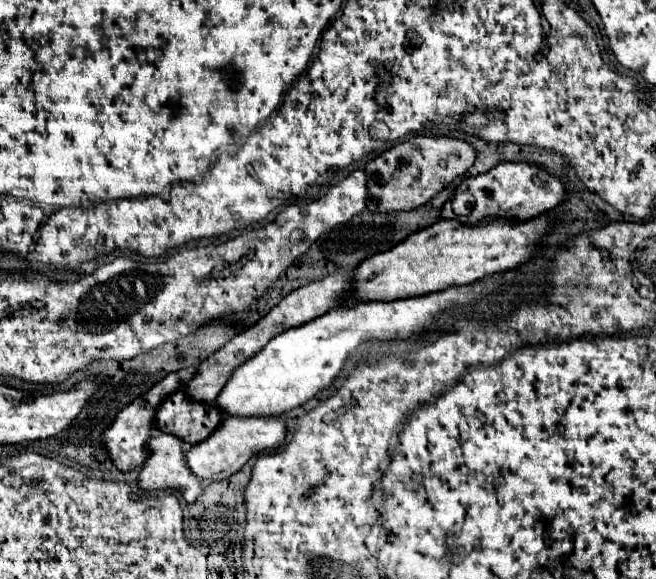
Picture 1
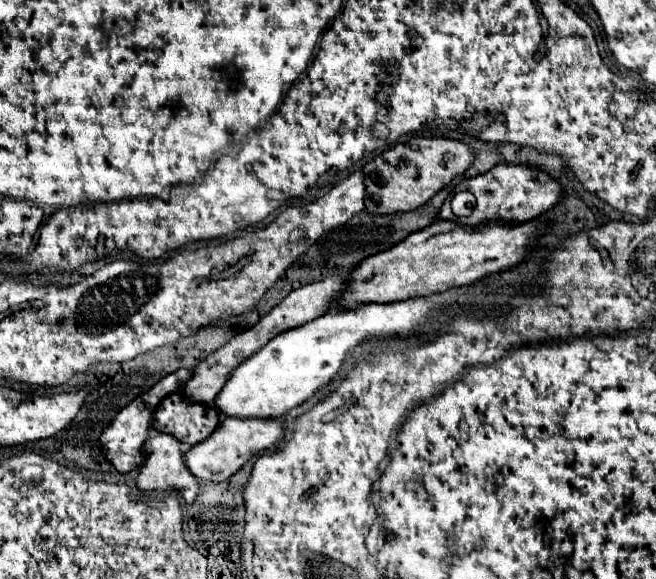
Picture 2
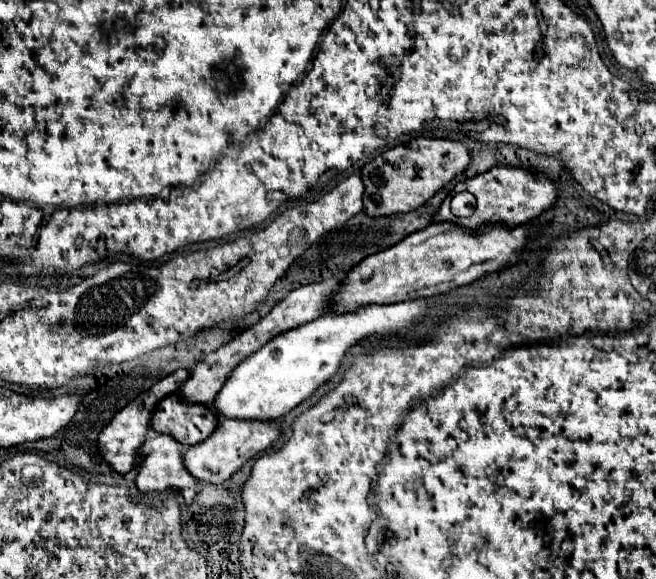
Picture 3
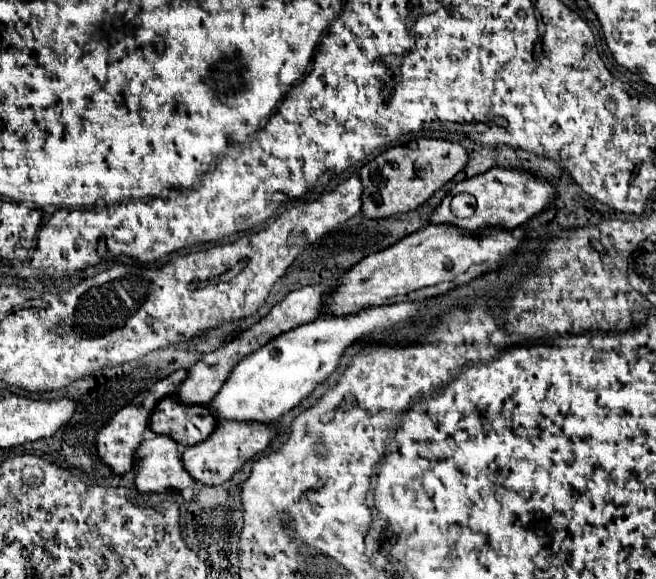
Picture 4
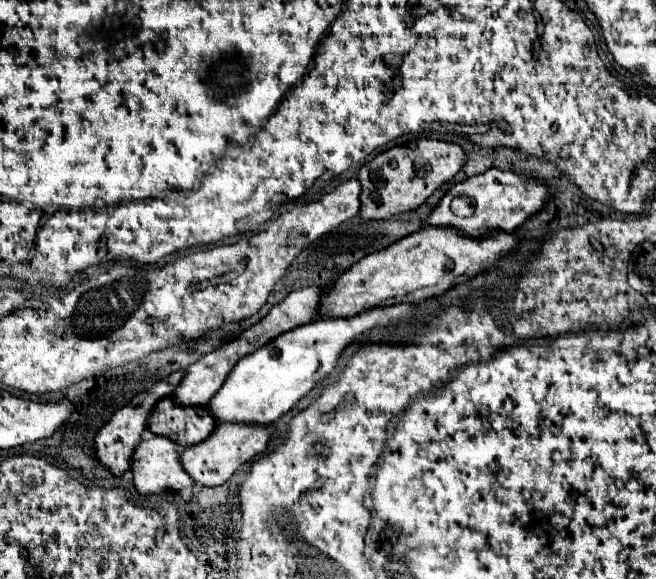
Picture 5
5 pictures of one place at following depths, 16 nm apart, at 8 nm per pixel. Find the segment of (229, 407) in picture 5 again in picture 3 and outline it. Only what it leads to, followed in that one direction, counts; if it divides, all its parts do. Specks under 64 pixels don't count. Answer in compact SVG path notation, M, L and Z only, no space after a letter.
M430 298L396 302L388 306L372 304L350 314L326 312L324 316L302 324L300 328L282 332L264 348L260 348L256 356L248 356L248 360L240 362L240 368L232 370L228 384L224 384L224 388L216 394L212 406L220 418L262 422L278 420L302 400L306 400L320 384L328 382L328 378L338 370L348 348L372 334L390 334L416 326L422 322L428 306Z

